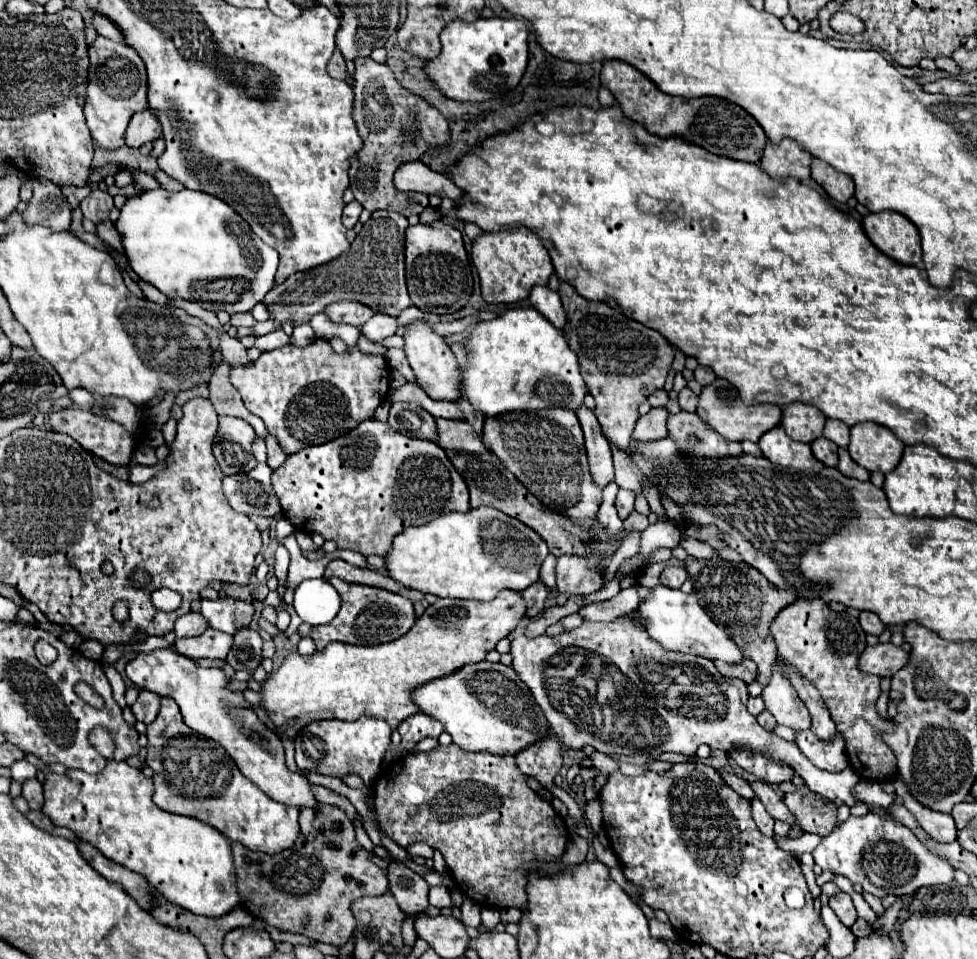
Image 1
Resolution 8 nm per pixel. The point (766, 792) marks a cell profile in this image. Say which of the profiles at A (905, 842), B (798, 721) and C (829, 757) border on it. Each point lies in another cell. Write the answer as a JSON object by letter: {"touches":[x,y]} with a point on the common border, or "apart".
{"A":"apart","B":"apart","C":"apart"}

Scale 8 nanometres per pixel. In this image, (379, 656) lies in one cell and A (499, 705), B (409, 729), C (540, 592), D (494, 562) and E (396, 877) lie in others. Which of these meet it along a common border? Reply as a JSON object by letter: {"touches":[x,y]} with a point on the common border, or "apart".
{"A":{"touches":[436,679]},"B":{"touches":[406,718]},"C":{"touches":[525,604]},"D":{"touches":[482,601]},"E":"apart"}

